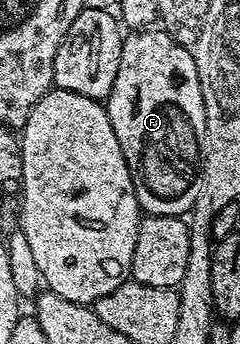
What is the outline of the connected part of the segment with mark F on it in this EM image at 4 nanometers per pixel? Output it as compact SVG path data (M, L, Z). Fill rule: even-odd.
M159 27L128 32L121 47L121 67L117 67L117 79L113 79L113 91L105 98L105 108L109 123L113 123L117 143L121 143L140 210L147 215L183 217L190 214L195 206L197 190L201 187L201 162L207 139L205 103L194 52L188 46L177 43Z

